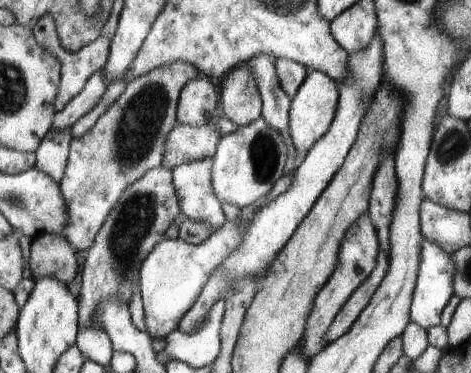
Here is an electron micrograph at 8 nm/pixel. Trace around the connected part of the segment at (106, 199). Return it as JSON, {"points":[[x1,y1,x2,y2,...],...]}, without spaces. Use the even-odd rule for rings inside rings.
{"points":[[175,62,138,76,126,82,123,94,103,112,87,134,71,139,59,190,69,216,63,236,77,251,91,248,126,188,147,170,163,166,165,140,178,123,176,114,180,92,187,82,199,75,200,72,191,64]]}

